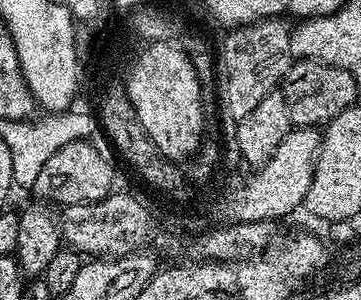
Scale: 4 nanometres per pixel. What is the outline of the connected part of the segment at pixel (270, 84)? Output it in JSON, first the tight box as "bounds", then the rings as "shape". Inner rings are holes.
{"bounds":[216,18,296,122],"shape":[[[282,18],[257,20],[254,24],[243,24],[227,31],[230,33],[223,38],[222,49],[218,48],[216,52],[218,106],[226,120],[237,122],[252,114],[252,110],[256,110],[256,106],[260,106],[260,102],[264,102],[264,98],[268,98],[268,94],[281,85],[288,70],[296,63],[290,45],[291,29],[286,28],[284,21]]]}

